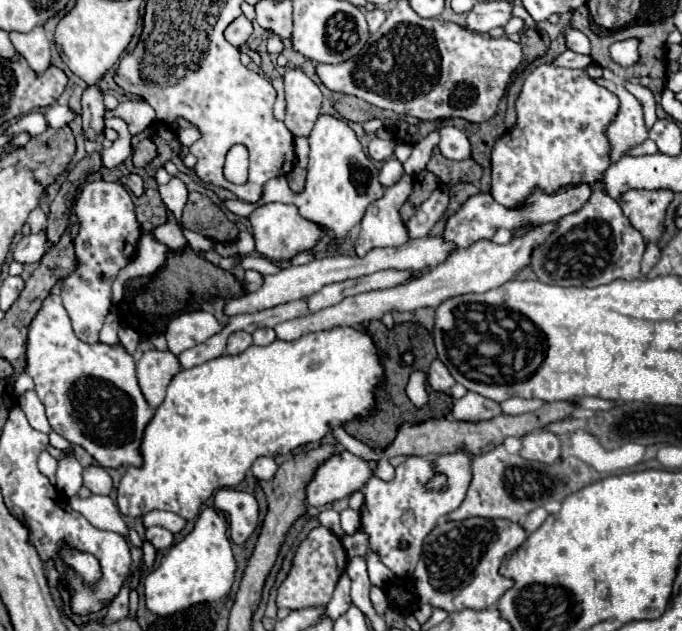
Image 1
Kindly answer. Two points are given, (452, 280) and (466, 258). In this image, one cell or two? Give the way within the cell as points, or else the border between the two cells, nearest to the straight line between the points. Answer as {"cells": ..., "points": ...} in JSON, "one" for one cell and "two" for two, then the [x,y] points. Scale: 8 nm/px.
{"cells":"one","points":[[461,271]]}

